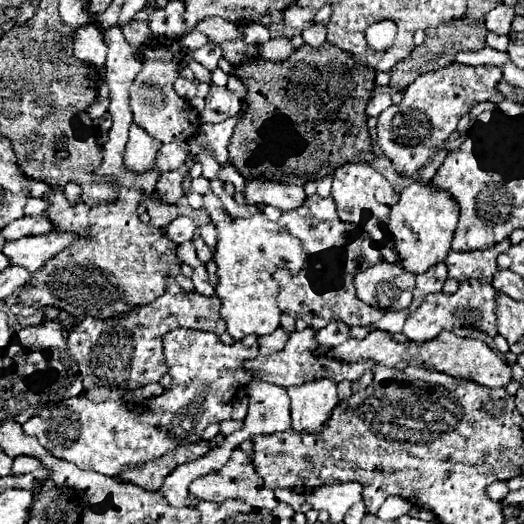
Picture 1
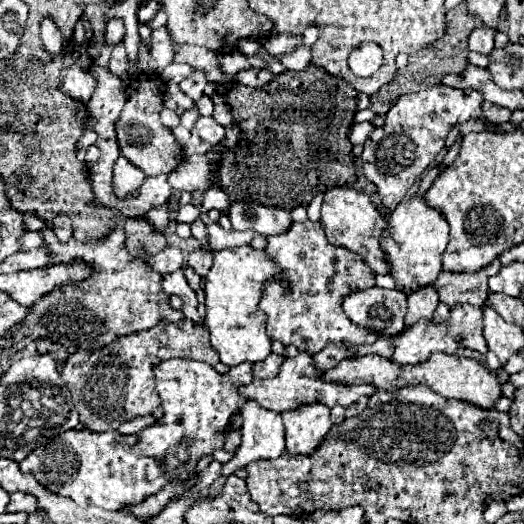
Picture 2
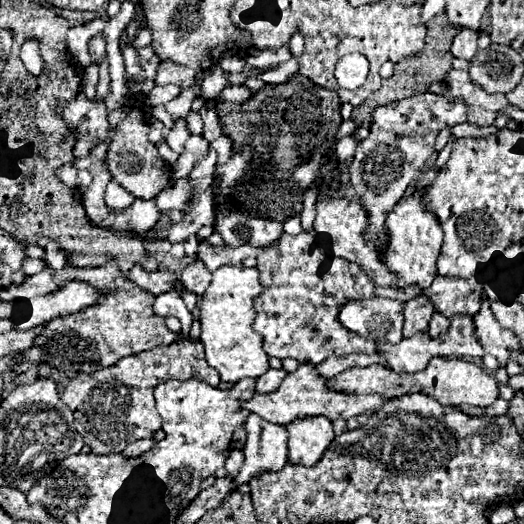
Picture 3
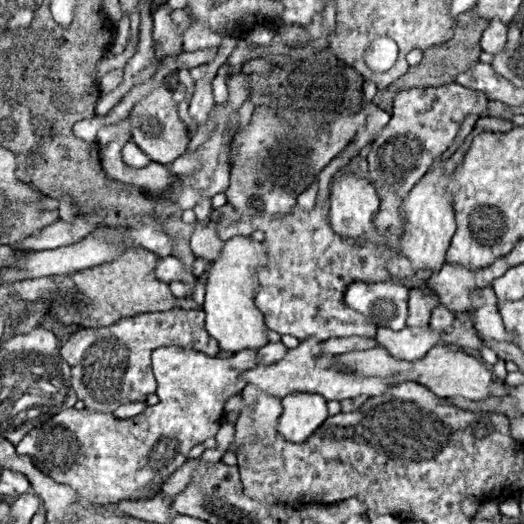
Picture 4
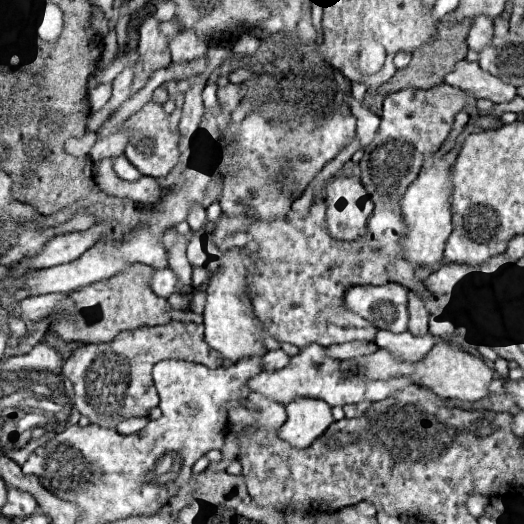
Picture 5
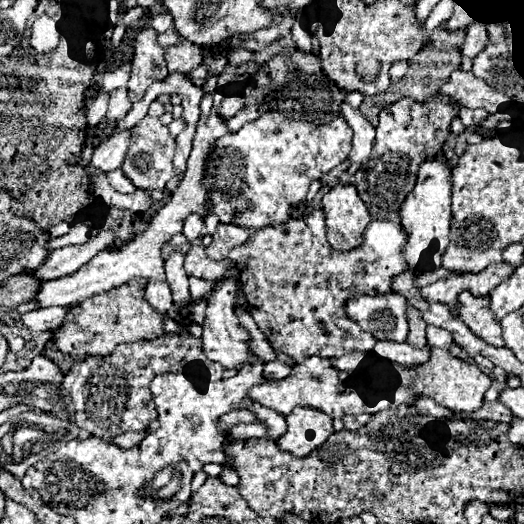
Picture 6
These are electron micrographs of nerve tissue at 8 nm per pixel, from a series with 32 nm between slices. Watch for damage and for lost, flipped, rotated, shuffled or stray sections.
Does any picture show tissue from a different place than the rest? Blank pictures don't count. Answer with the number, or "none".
none

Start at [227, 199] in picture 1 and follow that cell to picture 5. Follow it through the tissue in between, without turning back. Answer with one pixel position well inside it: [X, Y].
[299, 291]

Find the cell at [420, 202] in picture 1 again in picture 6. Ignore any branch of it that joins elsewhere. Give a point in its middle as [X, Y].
[425, 216]

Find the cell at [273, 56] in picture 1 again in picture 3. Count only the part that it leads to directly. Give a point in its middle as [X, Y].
[235, 95]

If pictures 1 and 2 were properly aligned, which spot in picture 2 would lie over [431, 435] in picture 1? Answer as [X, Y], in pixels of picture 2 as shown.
[427, 458]

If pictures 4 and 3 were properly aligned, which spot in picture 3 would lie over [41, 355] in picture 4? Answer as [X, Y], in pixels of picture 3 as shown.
[43, 402]

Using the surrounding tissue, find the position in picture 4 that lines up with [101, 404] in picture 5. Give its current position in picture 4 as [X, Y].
[98, 388]

